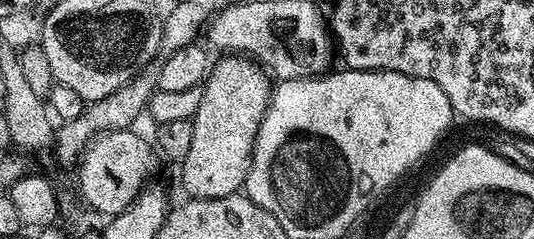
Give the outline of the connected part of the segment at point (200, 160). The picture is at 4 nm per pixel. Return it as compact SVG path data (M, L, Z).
M238 52L222 57L226 58L213 63L204 83L203 99L192 117L192 148L180 160L182 186L195 198L223 198L245 187L254 141L272 93L271 75L253 57Z

